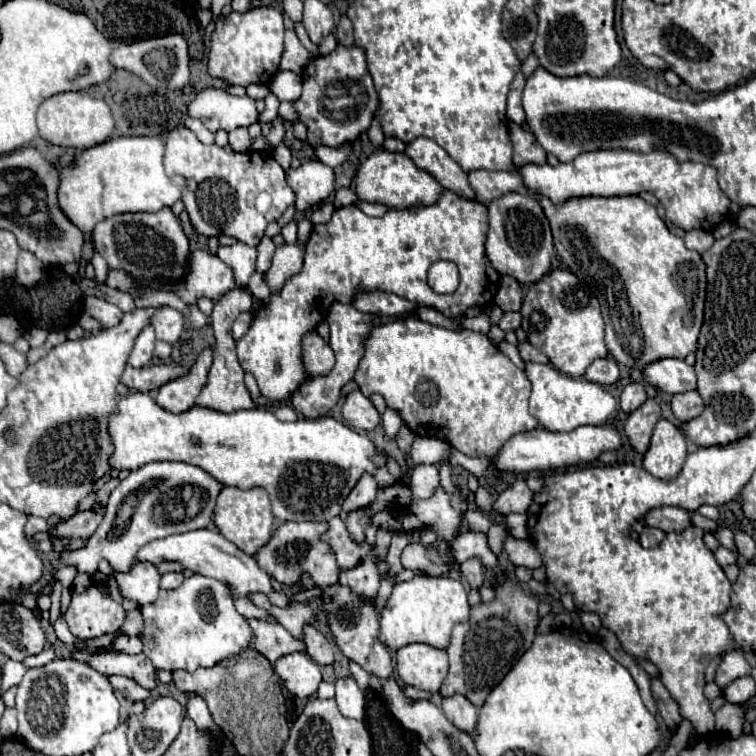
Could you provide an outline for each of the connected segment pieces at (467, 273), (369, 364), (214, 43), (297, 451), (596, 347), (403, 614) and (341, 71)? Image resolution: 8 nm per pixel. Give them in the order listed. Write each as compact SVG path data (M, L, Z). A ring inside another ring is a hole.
M444 190L434 204L428 206L410 206L402 210L390 209L382 218L366 216L356 206L342 206L334 212L330 222L314 224L306 244L304 244L304 266L298 274L294 274L278 294L272 294L268 302L262 302L254 310L254 320L250 330L236 342L238 360L242 368L254 374L262 396L268 400L286 400L296 388L308 380L304 362L302 362L302 340L306 334L314 332L318 324L326 318L328 308L334 302L352 304L352 296L360 292L360 288L368 288L368 292L392 292L410 302L432 306L440 310L448 318L456 318L464 314L470 306L486 306L494 300L498 290L500 274L492 268L490 260L484 252L488 232L488 210L484 204L476 200L466 200L454 194L452 190ZM438 260L450 260L460 268L460 286L454 294L436 294L428 282L426 274L430 264Z
M418 318L386 322L374 328L366 340L366 354L360 360L354 380L360 384L364 396L384 396L388 408L396 410L414 434L448 442L470 458L492 458L512 434L538 426L538 420L528 412L530 382L524 370L514 366L482 332L448 330Z
M272 6L252 8L248 12L232 12L216 20L214 34L210 38L208 74L224 80L228 86L270 84L272 76L280 68L284 52L284 12Z
M130 392L118 400L116 412L110 414L108 430L114 442L114 454L110 456L112 468L136 470L156 460L188 462L200 466L224 486L244 490L256 486L264 488L274 502L274 516L282 522L330 520L338 516L342 502L364 472L370 474L380 488L398 484L398 478L388 470L388 456L384 456L368 436L330 416L282 422L264 408L218 412L200 406L172 414L160 408L148 394Z
M556 268L548 276L544 276L540 282L532 284L524 298L520 314L522 314L522 330L528 334L528 342L532 346L536 346L538 350L542 350L550 358L552 366L568 376L578 378L586 372L586 368L592 364L592 360L608 356L600 304L598 304L596 296L592 294L592 290L582 280L578 280L570 270Z
M414 576L412 580L394 586L392 596L380 612L380 642L390 650L400 650L408 644L422 642L434 648L446 648L450 644L450 632L456 622L468 620L468 600L466 590L460 580L452 578L432 578Z
M338 44L334 52L312 58L302 78L304 90L294 102L294 108L308 128L308 144L312 148L340 148L342 144L352 144L370 128L378 108L378 94L374 90L372 76L368 76L368 64L364 64L364 48L346 48Z

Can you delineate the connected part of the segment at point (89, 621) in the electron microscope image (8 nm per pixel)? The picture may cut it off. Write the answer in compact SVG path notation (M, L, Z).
M92 582L82 594L72 594L72 602L64 612L64 620L70 632L82 640L104 634L120 636L126 610L120 602L114 602L110 594L104 594L98 582Z

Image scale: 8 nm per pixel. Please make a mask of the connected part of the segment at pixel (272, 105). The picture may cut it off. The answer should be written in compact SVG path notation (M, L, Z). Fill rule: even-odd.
M268 96L266 100L266 110L260 114L260 124L268 124L268 122L272 122L276 116L278 116L278 106L280 106L280 102L278 102L278 98L276 96Z

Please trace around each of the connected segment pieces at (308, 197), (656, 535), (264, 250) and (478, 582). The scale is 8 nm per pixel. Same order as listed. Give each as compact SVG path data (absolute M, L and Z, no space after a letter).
M304 160L298 168L286 172L288 186L296 194L296 210L312 208L324 202L334 192L334 170L320 160Z
M644 528L642 530L642 534L640 534L640 544L644 546L644 548L652 548L652 546L656 546L660 540L664 538L664 532L662 530L658 530L658 528Z
M264 236L262 242L258 244L258 260L256 260L256 270L258 270L260 274L266 274L266 272L268 272L268 268L270 268L270 264L272 264L274 250L276 250L274 242L272 242L268 236Z
M470 558L466 560L462 566L462 576L470 582L472 588L480 588L484 582L484 564L480 562L480 558Z

